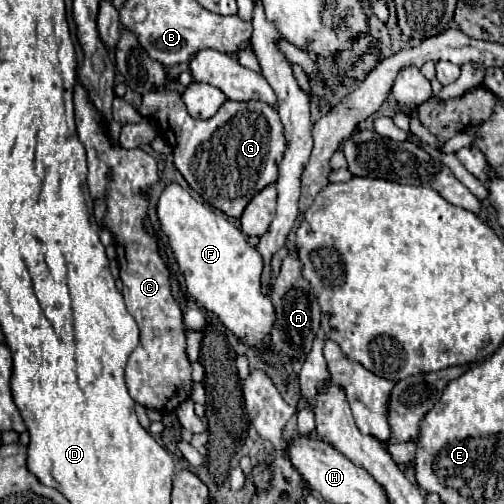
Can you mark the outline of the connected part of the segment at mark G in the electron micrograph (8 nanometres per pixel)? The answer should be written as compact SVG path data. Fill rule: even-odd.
M164 87L145 92L137 112L143 118L155 120L159 134L165 134L171 140L175 166L187 184L213 208L233 218L241 216L247 202L259 190L277 180L277 166L285 152L285 138L277 110L267 104L227 100L213 118L197 120L189 115L181 94Z

